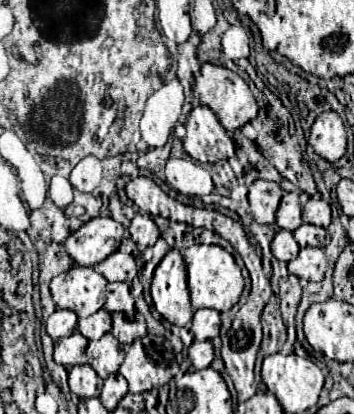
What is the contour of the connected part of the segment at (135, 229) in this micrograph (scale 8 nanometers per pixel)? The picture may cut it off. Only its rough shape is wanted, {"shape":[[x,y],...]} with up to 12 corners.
{"shape":[[137,213],[129,225],[139,247],[151,247],[159,229],[147,215]]}

